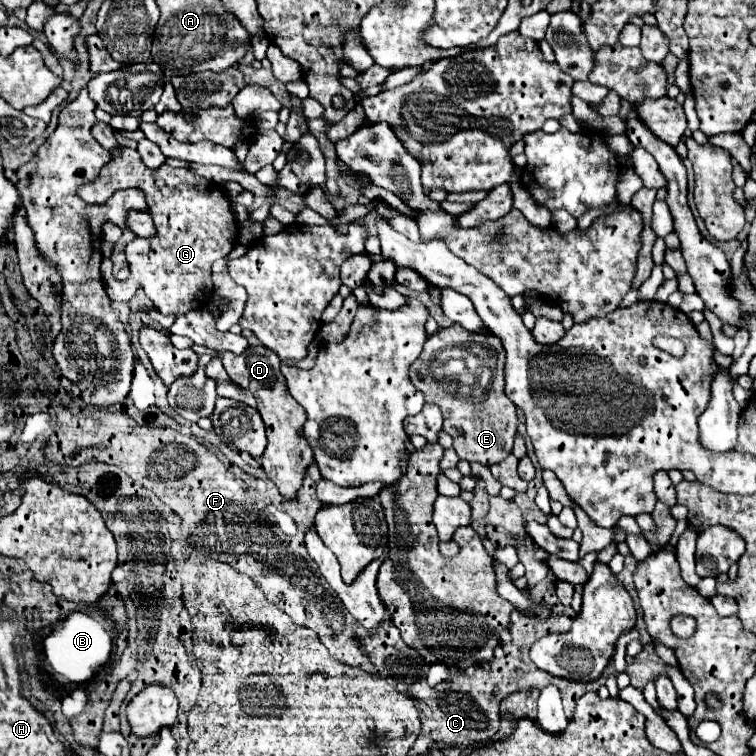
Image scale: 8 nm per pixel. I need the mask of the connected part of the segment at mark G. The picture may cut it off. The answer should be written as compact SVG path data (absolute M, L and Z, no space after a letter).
M119 145L111 151L111 159L103 167L101 179L105 185L109 185L109 189L133 189L133 187L141 189L145 193L145 201L149 203L149 213L151 213L151 219L153 219L153 225L157 231L153 237L133 239L127 243L125 255L127 255L127 263L129 263L130 276L119 284L114 284L114 279L105 281L105 290L109 298L112 301L128 302L134 297L136 290L141 288L145 289L147 295L157 295L157 297L149 297L149 299L153 299L153 305L163 315L181 317L181 315L189 313L191 309L205 309L213 297L211 265L213 265L213 261L229 255L229 251L233 249L233 243L237 239L237 233L239 233L239 227L231 213L231 203L225 197L223 189L217 183L207 181L207 179L191 173L185 167L173 169L169 165L161 165L159 169L149 169L141 161L139 153L125 145Z

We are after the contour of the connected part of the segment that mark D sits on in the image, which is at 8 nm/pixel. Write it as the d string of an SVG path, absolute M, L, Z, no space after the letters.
M263 345L249 347L241 355L223 353L221 359L229 377L239 387L251 391L257 399L257 411L261 413L267 427L267 449L261 455L261 467L285 497L295 497L305 477L305 467L313 463L313 451L303 439L301 431L307 417L305 409L301 409L301 405L293 399L293 395L289 395L289 389L285 387L285 377L281 375L281 359Z

